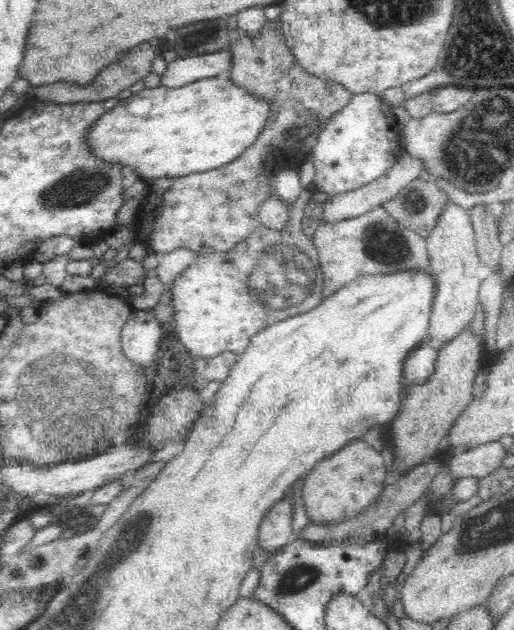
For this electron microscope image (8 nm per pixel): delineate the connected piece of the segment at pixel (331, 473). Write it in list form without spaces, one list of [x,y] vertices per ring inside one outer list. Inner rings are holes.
[[[361,439],[351,441],[339,452],[321,460],[316,468],[303,478],[302,496],[309,523],[335,524],[361,514],[370,508],[385,488],[387,466],[381,453]]]

